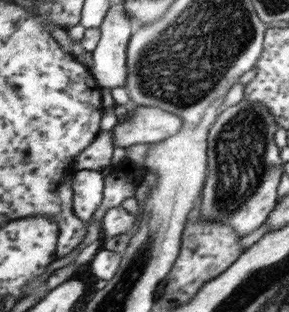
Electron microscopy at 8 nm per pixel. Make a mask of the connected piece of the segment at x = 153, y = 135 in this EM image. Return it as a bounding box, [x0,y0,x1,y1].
[112,104,184,149]

